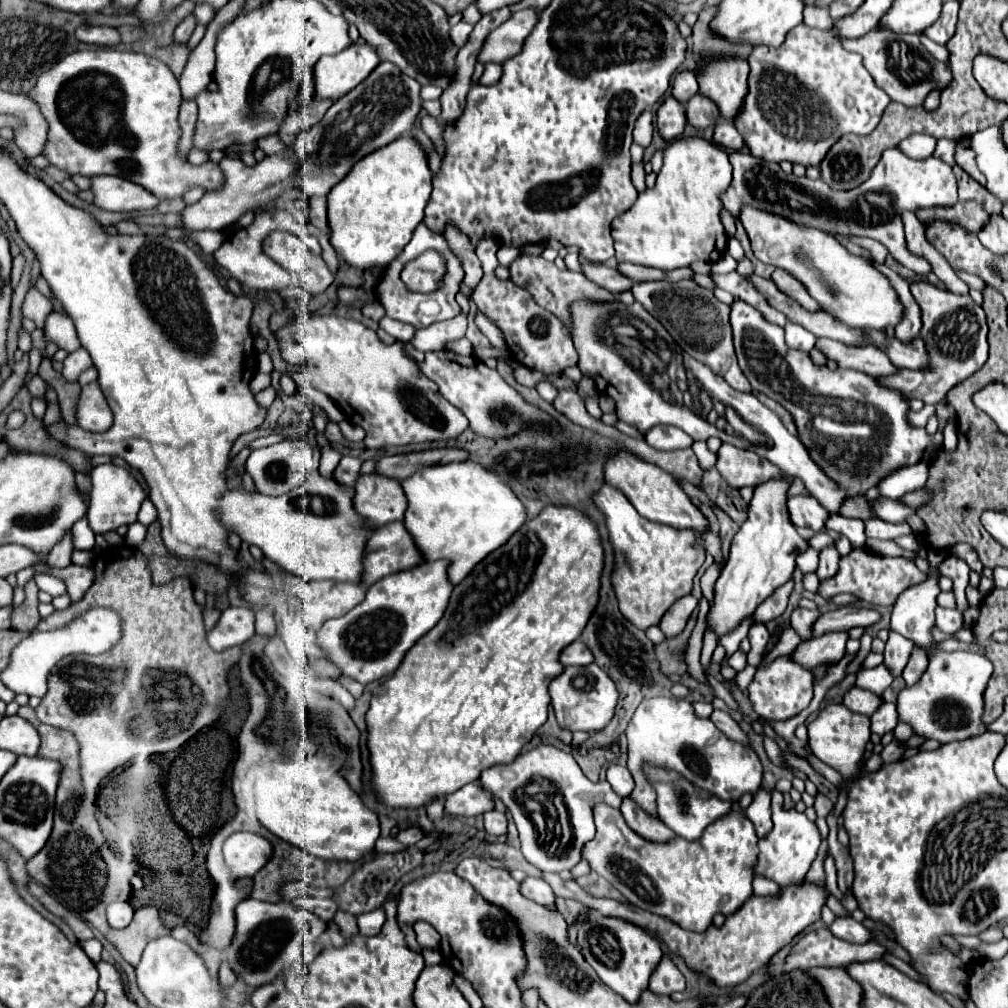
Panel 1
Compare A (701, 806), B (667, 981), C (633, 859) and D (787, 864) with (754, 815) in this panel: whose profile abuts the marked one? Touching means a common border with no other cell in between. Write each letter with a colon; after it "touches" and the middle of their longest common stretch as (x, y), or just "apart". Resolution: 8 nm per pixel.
A: apart
B: apart
C: touches (752, 823)
D: touches (771, 816)

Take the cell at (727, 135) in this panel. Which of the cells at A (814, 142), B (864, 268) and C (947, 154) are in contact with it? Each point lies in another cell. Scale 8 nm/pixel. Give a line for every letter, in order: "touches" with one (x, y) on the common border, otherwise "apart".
A: touches (739, 132)
B: apart
C: apart

